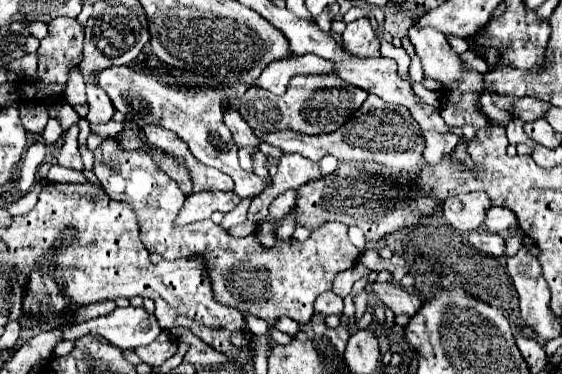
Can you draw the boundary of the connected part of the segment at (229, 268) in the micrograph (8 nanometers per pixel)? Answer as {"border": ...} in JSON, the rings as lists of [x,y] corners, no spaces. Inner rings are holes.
{"border":[[[110,136],[94,150],[94,174],[112,200],[128,202],[138,214],[140,238],[146,250],[166,260],[202,256],[212,276],[214,298],[242,312],[250,312],[270,326],[278,316],[288,316],[304,326],[314,314],[314,300],[332,288],[332,280],[338,272],[352,268],[360,258],[360,250],[348,238],[348,226],[338,222],[328,222],[314,230],[306,242],[294,240],[292,244],[284,244],[278,240],[274,248],[258,246],[252,234],[246,238],[232,238],[210,218],[174,228],[172,222],[186,200],[184,192],[152,164],[148,152],[122,150]]]}

